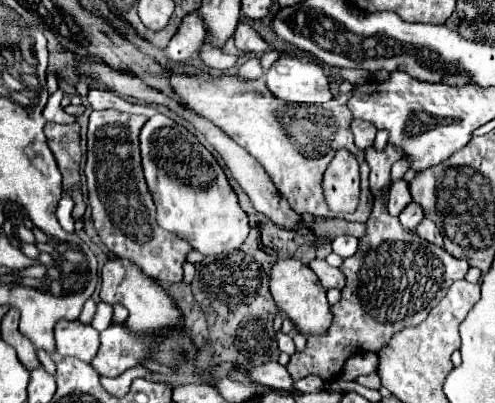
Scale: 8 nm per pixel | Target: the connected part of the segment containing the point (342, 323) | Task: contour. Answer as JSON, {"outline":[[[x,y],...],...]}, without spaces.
{"outline":[[[386,145],[382,151],[368,147],[364,153],[370,167],[370,191],[376,197],[374,211],[366,221],[366,235],[360,239],[356,255],[344,259],[340,265],[340,271],[346,275],[346,287],[342,289],[342,299],[332,305],[334,321],[326,337],[310,337],[306,349],[294,353],[286,365],[294,381],[308,373],[316,373],[324,381],[330,381],[340,375],[344,361],[354,353],[378,353],[396,331],[422,323],[430,309],[446,295],[450,285],[464,279],[468,273],[468,263],[464,259],[456,259],[448,255],[444,247],[432,245],[414,231],[402,229],[398,217],[390,217],[386,207],[378,201],[380,191],[390,179],[390,167],[398,161],[400,153],[392,145]]]}

